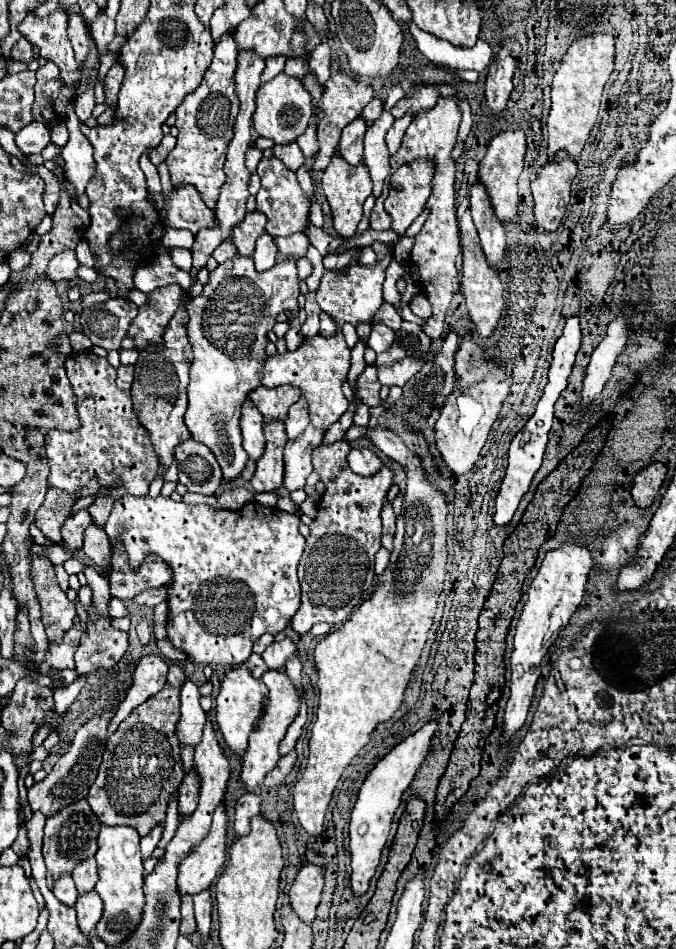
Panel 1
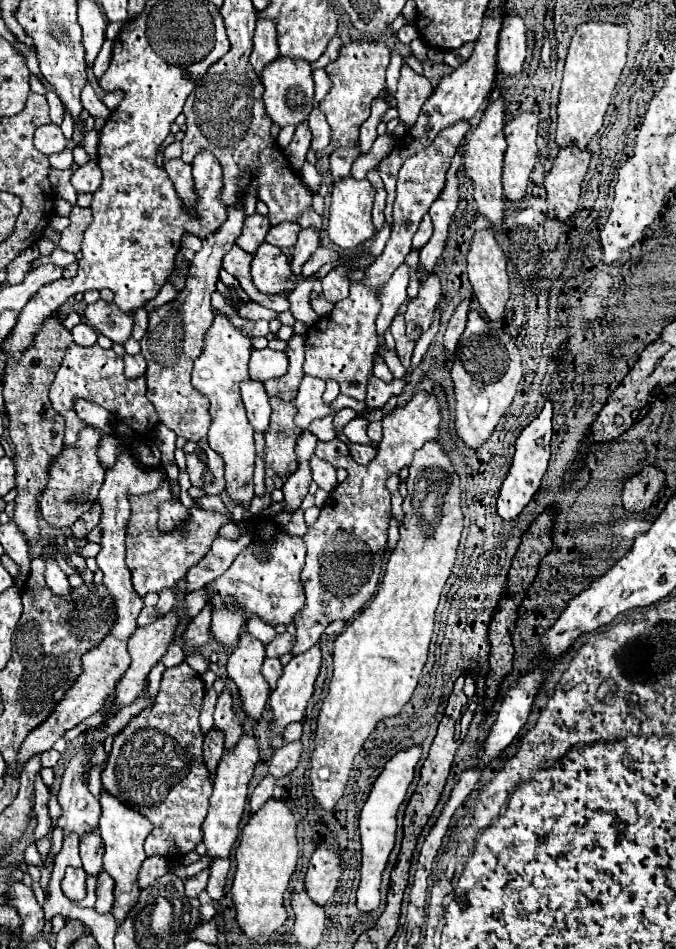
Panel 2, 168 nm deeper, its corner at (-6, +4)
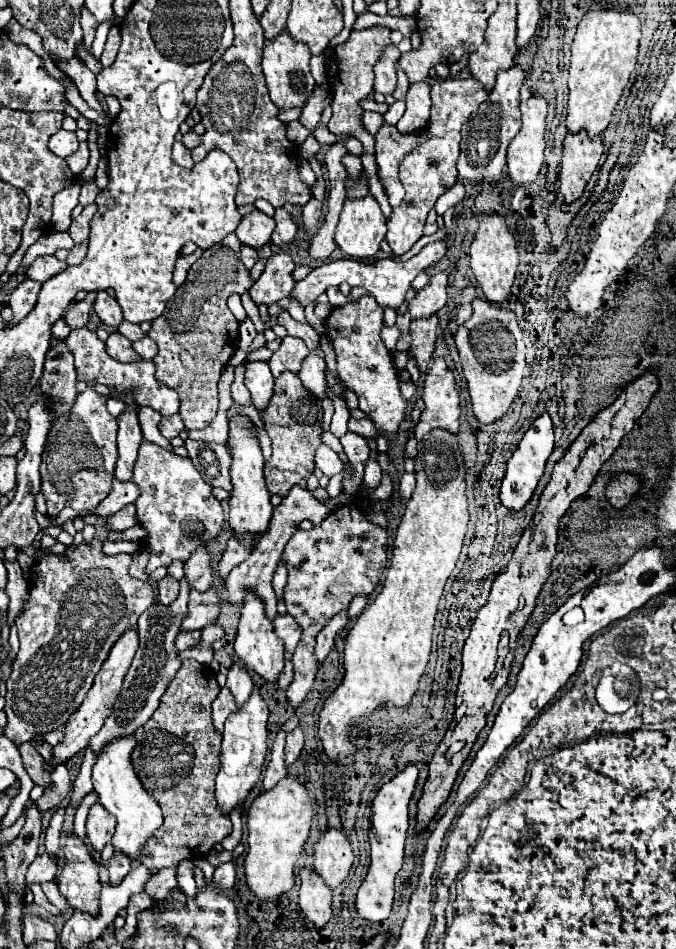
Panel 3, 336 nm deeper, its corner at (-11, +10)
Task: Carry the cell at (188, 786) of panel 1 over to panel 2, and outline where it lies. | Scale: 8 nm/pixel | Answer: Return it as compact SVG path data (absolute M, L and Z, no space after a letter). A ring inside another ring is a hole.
M215 726L211 728L211 732L205 734L205 754L203 754L203 758L205 758L205 766L207 766L209 772L211 772L211 778L213 778L213 772L215 772L215 768L217 768L219 760L221 760L223 742L225 742L223 732L219 732Z

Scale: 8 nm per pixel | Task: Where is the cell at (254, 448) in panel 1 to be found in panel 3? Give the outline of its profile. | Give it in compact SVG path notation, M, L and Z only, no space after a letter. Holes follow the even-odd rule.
M248 362L246 388L252 394L252 404L258 410L264 410L272 398L272 388L274 388L274 378L270 374L268 362Z

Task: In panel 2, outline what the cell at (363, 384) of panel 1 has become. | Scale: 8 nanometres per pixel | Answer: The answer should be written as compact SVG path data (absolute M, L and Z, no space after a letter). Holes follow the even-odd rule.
M419 390L411 402L404 407L395 407L381 420L383 440L377 456L371 464L357 464L338 438L329 442L319 442L315 446L315 454L329 462L335 468L345 468L349 472L347 480L339 484L327 498L321 508L321 516L307 530L303 542L307 544L307 558L301 570L301 584L305 590L305 606L293 618L297 628L295 644L291 654L303 654L311 646L317 644L325 628L333 620L349 620L353 614L361 612L361 608L373 598L381 562L387 546L387 526L389 526L389 490L385 488L385 480L409 466L413 460L413 452L419 450L427 440L439 438L441 412L439 402L433 394Z

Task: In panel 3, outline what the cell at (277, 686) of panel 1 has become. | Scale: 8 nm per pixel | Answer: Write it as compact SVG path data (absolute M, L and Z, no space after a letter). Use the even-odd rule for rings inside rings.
M346 610L336 614L324 628L322 632L318 634L316 638L316 648L314 648L314 654L316 654L316 660L318 660L318 666L322 666L324 658L328 656L328 652L334 648L334 636L348 624L348 618L346 618Z

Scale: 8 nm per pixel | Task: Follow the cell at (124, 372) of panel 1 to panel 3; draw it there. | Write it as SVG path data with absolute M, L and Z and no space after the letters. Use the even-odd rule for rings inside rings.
M144 336L144 338L138 340L138 342L134 342L134 344L132 344L132 350L134 350L138 356L146 358L146 360L152 360L152 358L156 356L156 352L158 352L158 348L154 346L154 342L152 342L148 336Z

